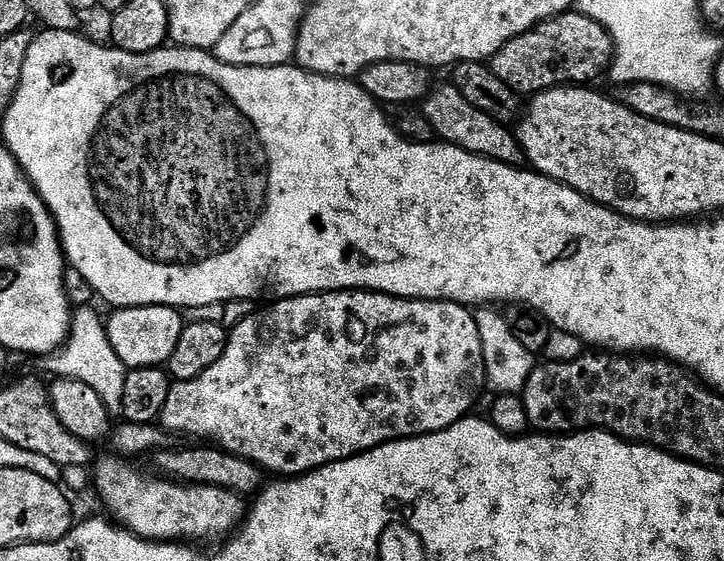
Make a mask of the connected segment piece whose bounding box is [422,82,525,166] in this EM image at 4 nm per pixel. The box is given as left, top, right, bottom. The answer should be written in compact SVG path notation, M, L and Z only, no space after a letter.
M444 82L441 88L433 87L429 91L422 104L424 117L430 122L433 133L443 143L453 144L455 148L461 148L467 152L473 152L475 156L485 156L487 160L497 160L503 164L525 163L524 151L520 145L517 133L509 125L499 124L488 114L482 114L478 106L470 106L462 94L452 87L451 83Z

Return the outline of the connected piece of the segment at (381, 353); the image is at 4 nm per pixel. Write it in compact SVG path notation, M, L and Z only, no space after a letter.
M345 290L343 292L321 292L311 296L290 296L286 300L276 300L269 304L272 304L269 308L264 308L261 312L256 312L253 316L246 317L236 329L233 327L229 331L226 350L222 354L222 358L218 358L218 362L214 362L214 366L210 366L210 370L198 374L198 378L194 378L193 380L178 380L173 383L170 394L166 398L166 406L162 410L159 419L159 423L165 432L171 434L173 437L193 436L196 439L193 441L207 442L209 445L223 448L225 452L241 456L244 460L249 460L251 464L255 464L257 468L263 470L265 473L280 472L276 474L284 478L295 478L304 475L305 472L312 472L315 468L320 468L324 464L332 464L336 460L345 460L351 456L356 456L360 452L368 452L372 448L377 448L379 444L388 443L389 440L407 440L410 436L425 436L428 432L437 432L443 428L450 427L451 424L457 424L458 421L465 419L475 409L472 407L475 406L476 399L483 394L484 388L486 389L486 385L488 384L486 362L482 354L482 338L478 334L476 317L465 305L455 304L452 300L405 300L403 296L387 296L385 292Z

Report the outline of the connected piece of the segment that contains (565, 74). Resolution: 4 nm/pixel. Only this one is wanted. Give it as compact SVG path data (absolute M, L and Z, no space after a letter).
M579 10L561 12L543 20L528 32L518 34L492 55L490 67L510 90L521 97L531 98L548 88L588 86L612 66L614 49L612 36L594 18Z

